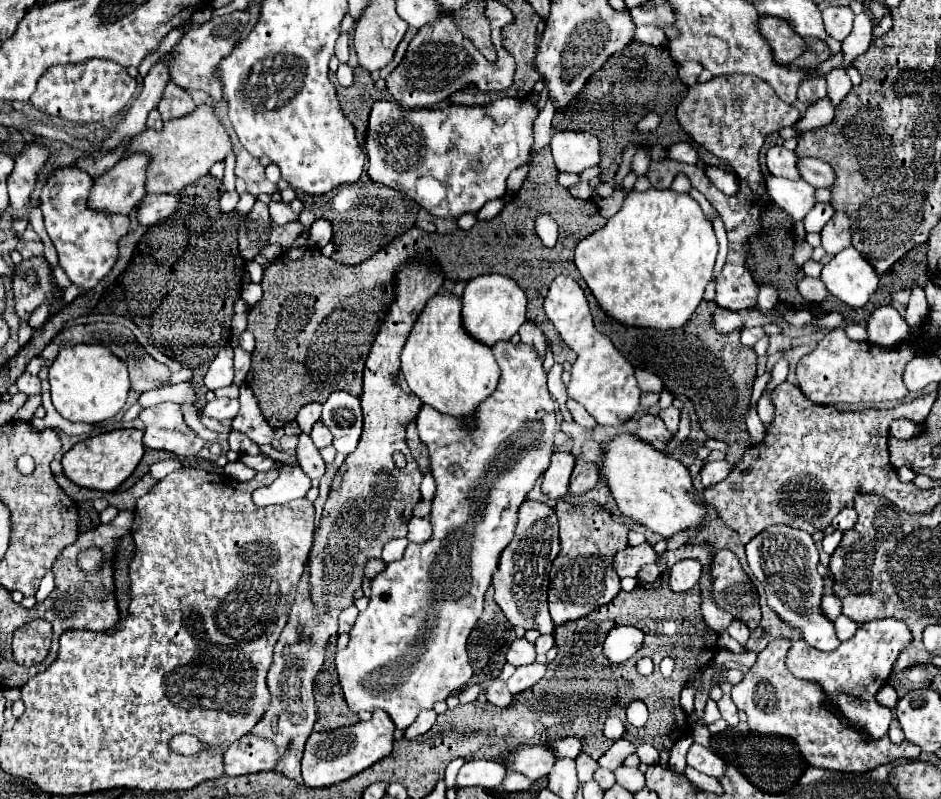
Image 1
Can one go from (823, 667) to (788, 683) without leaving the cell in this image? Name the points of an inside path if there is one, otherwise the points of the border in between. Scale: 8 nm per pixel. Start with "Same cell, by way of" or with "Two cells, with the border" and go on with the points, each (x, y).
Two cells, with the border (792, 642), (788, 657), (786, 658), (788, 668), (801, 679), (816, 681), (825, 690), (828, 700)

